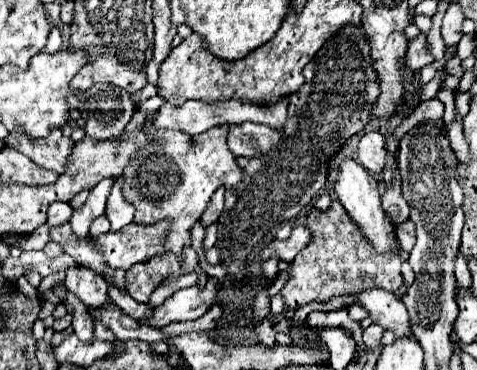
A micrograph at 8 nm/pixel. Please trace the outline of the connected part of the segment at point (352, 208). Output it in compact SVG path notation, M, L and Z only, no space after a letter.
M345 158L341 162L339 172L337 172L337 180L335 180L335 194L341 200L341 204L345 206L347 214L359 224L359 228L367 236L367 240L371 240L371 246L377 248L377 252L385 252L385 250L395 248L395 226L391 224L389 216L381 208L377 180L371 174L367 174L367 170L361 164L357 164L353 158Z

